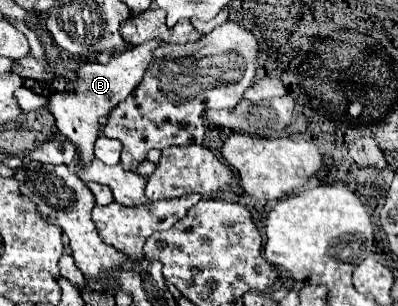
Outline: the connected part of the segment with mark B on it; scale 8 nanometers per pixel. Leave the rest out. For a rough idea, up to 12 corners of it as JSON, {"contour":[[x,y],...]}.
{"contour":[[160,39],[80,67],[50,95],[56,127],[84,165],[108,117],[140,85]]}

